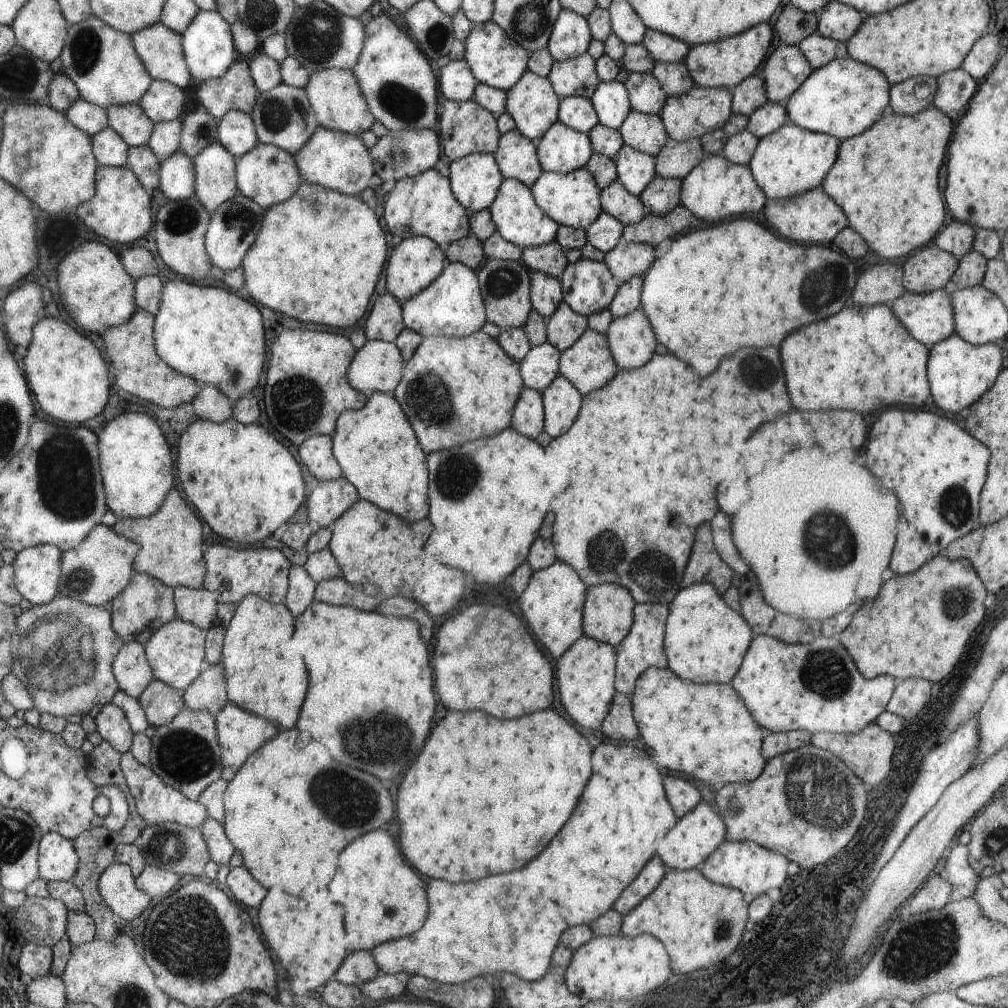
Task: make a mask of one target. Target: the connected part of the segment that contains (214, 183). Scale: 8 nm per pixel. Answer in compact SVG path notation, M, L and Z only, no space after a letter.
M212 144L192 159L195 166L195 198L214 213L239 193L236 157L222 145Z

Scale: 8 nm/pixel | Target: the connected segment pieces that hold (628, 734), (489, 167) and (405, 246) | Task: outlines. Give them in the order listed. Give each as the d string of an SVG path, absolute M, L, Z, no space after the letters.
M617 693L611 704L611 712L599 729L605 738L612 740L634 740L638 738L638 726L632 718L631 698Z
M472 154L450 164L451 188L456 200L470 213L495 203L504 178L493 154Z
M412 236L406 240L396 241L397 246L392 250L391 260L387 266L387 276L383 282L383 291L394 296L400 304L424 292L444 272L444 252L430 238Z

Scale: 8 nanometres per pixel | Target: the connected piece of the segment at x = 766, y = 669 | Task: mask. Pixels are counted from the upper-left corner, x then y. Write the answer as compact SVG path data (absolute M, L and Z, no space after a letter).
M817 634L810 643L789 644L756 635L730 686L746 702L756 723L771 733L802 730L812 734L858 734L887 710L897 681L888 675L864 678L836 637Z

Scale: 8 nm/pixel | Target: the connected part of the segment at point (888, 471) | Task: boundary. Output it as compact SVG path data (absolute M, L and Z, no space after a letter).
M890 408L878 416L878 422L872 424L872 440L868 440L868 448L864 448L864 466L880 480L882 488L892 488L900 499L900 519L896 528L898 536L889 563L894 574L906 575L919 571L928 560L935 559L955 540L981 527L980 493L987 477L990 457L988 447L970 436L966 429L934 412Z

